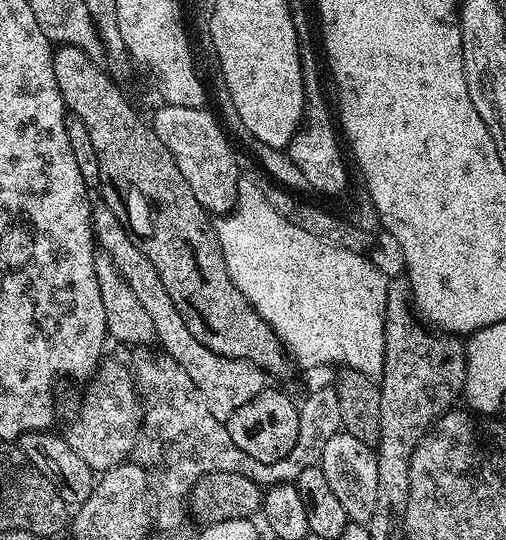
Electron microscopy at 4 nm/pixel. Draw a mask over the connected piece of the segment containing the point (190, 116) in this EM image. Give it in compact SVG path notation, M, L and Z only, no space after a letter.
M159 104L154 113L152 128L154 133L168 147L180 175L188 179L192 195L211 215L225 215L238 204L238 157L230 150L230 141L224 130L218 126L219 118L208 111L198 111L191 107Z

